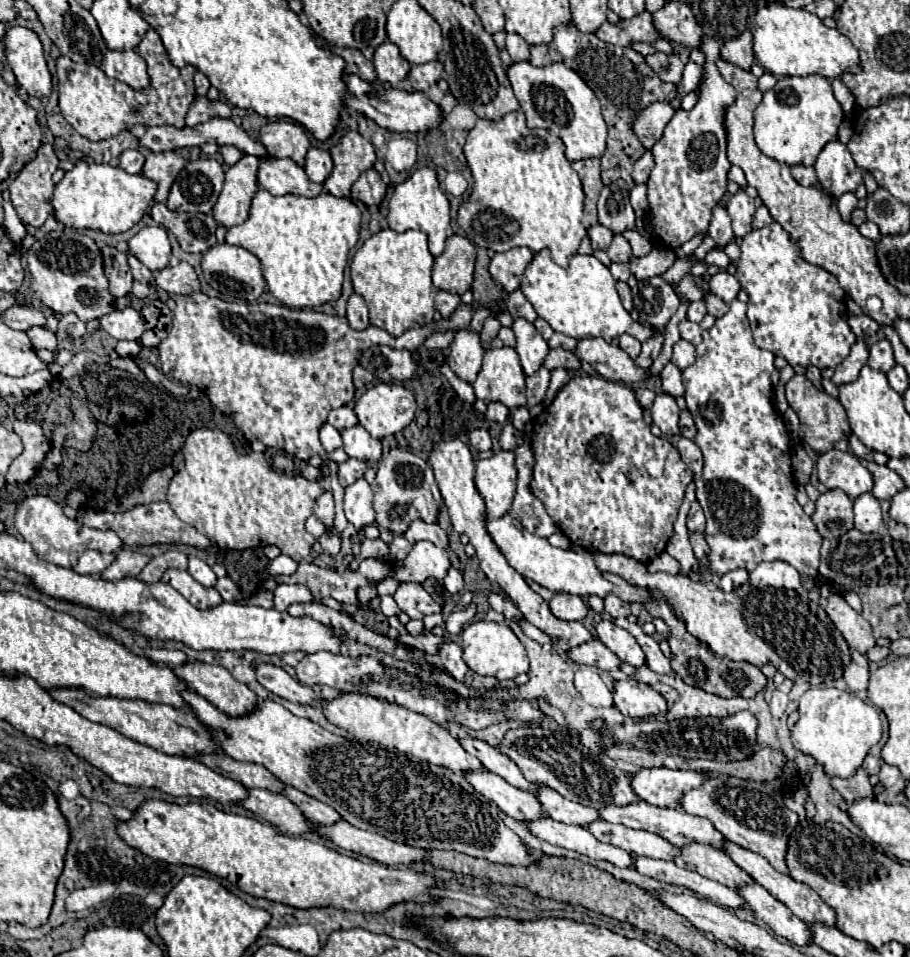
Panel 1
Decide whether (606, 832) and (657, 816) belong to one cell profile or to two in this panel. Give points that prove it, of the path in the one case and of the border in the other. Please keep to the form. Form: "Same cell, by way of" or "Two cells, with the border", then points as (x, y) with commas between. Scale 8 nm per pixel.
Two cells, with the border (599, 818), (610, 823), (625, 825), (632, 829), (649, 831), (666, 839), (666, 841), (669, 841), (676, 847)

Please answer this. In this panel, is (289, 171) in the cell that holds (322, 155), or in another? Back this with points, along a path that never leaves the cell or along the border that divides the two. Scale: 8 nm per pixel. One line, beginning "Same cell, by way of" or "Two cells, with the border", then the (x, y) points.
Two cells, with the border (303, 166), (303, 168), (306, 170), (306, 173), (308, 174), (308, 177), (310, 177), (312, 181), (324, 184)

